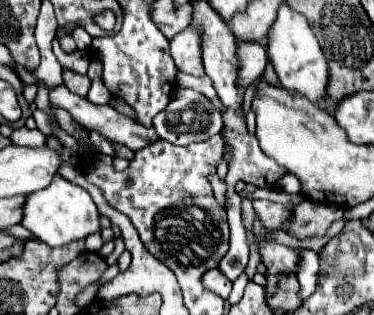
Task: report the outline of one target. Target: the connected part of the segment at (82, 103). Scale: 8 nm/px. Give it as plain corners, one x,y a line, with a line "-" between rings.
63,84
57,86
57,88
53,88
53,90
49,92
49,100
51,100
55,106
65,108
65,110
73,116
73,120
75,120
79,126
83,126
85,130
97,130
97,132
101,132
107,140
111,140
111,142
115,142
115,144
121,144
121,146
127,146
127,148
131,148
133,152
135,152
135,150
141,150
141,148
145,148
145,146
149,146
149,144
153,144
155,140
159,140
159,136
157,136
157,132
155,132
153,128
147,128
147,126
143,126
143,124
139,124
139,122
135,122
135,120
119,114
119,112
117,112
113,106
109,106
109,104
105,104
105,106
91,104
87,98
81,98
81,96
75,96
73,92
69,92
67,86
63,86

